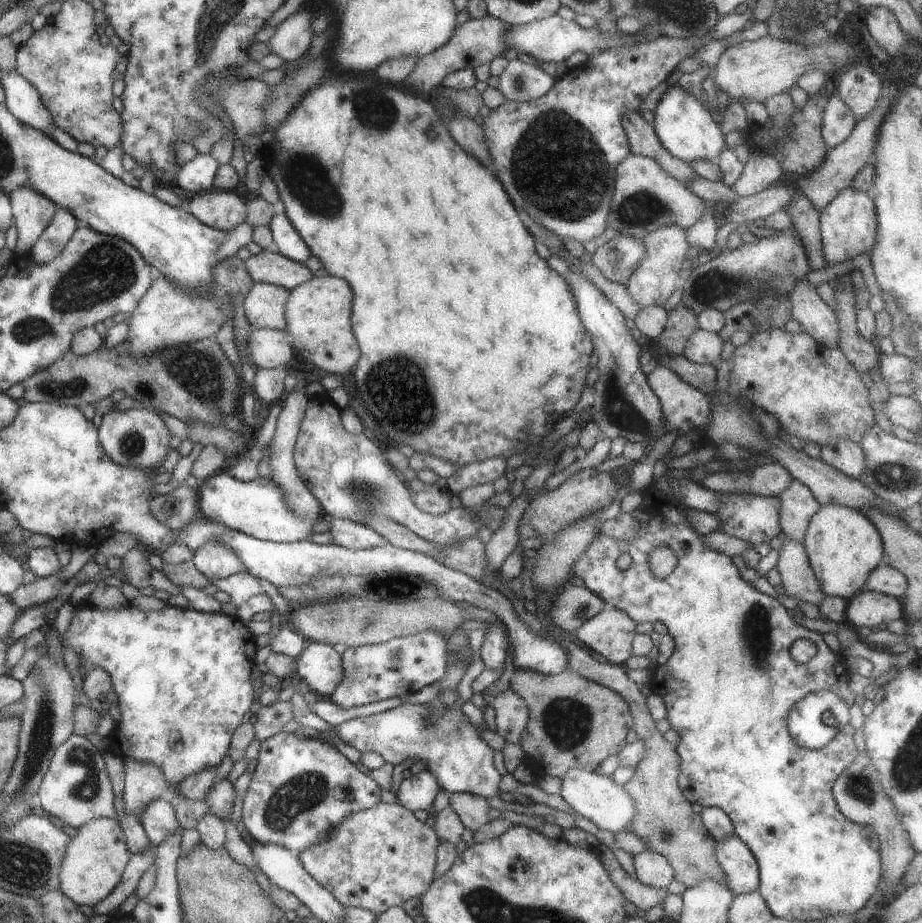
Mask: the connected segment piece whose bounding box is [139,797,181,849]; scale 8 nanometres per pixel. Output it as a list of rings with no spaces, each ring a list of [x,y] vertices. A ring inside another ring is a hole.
[[[160,797],[153,800],[153,804],[149,802],[149,806],[145,806],[145,810],[139,816],[139,824],[141,824],[148,842],[153,844],[155,849],[163,842],[163,838],[167,834],[181,828],[175,820],[175,812],[173,812],[171,804]]]

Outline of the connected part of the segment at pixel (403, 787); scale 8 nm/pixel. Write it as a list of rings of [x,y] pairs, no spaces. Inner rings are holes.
[[[425,769],[421,773],[411,775],[407,780],[402,780],[395,795],[396,804],[411,812],[416,810],[429,812],[439,790],[441,786],[437,784],[437,778]]]

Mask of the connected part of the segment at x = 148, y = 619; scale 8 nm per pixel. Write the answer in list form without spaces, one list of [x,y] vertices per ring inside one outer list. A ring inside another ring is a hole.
[[[81,599],[81,604],[73,608],[71,620],[67,630],[61,634],[61,642],[63,646],[72,648],[79,659],[80,672],[82,676],[89,673],[93,668],[101,668],[109,674],[112,690],[117,695],[119,706],[119,721],[115,724],[112,731],[107,734],[109,740],[110,752],[122,758],[133,758],[139,762],[149,762],[155,764],[161,774],[165,784],[173,784],[178,786],[179,782],[185,776],[197,774],[203,768],[216,768],[217,764],[227,756],[229,750],[229,742],[231,742],[231,734],[239,724],[249,718],[248,710],[252,703],[252,689],[249,679],[251,667],[254,665],[254,654],[257,649],[255,637],[249,632],[245,624],[235,617],[219,614],[205,614],[203,612],[195,612],[188,608],[175,608],[175,606],[166,605],[155,612],[142,612],[133,608],[133,606],[123,606],[121,610],[99,610],[89,601]]]

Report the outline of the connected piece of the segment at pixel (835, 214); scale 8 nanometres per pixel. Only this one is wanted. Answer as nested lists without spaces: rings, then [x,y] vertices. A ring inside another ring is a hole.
[[[853,188],[841,190],[823,210],[819,211],[819,240],[825,262],[836,265],[838,262],[853,260],[863,252],[869,253],[875,240],[875,212],[870,192]]]

